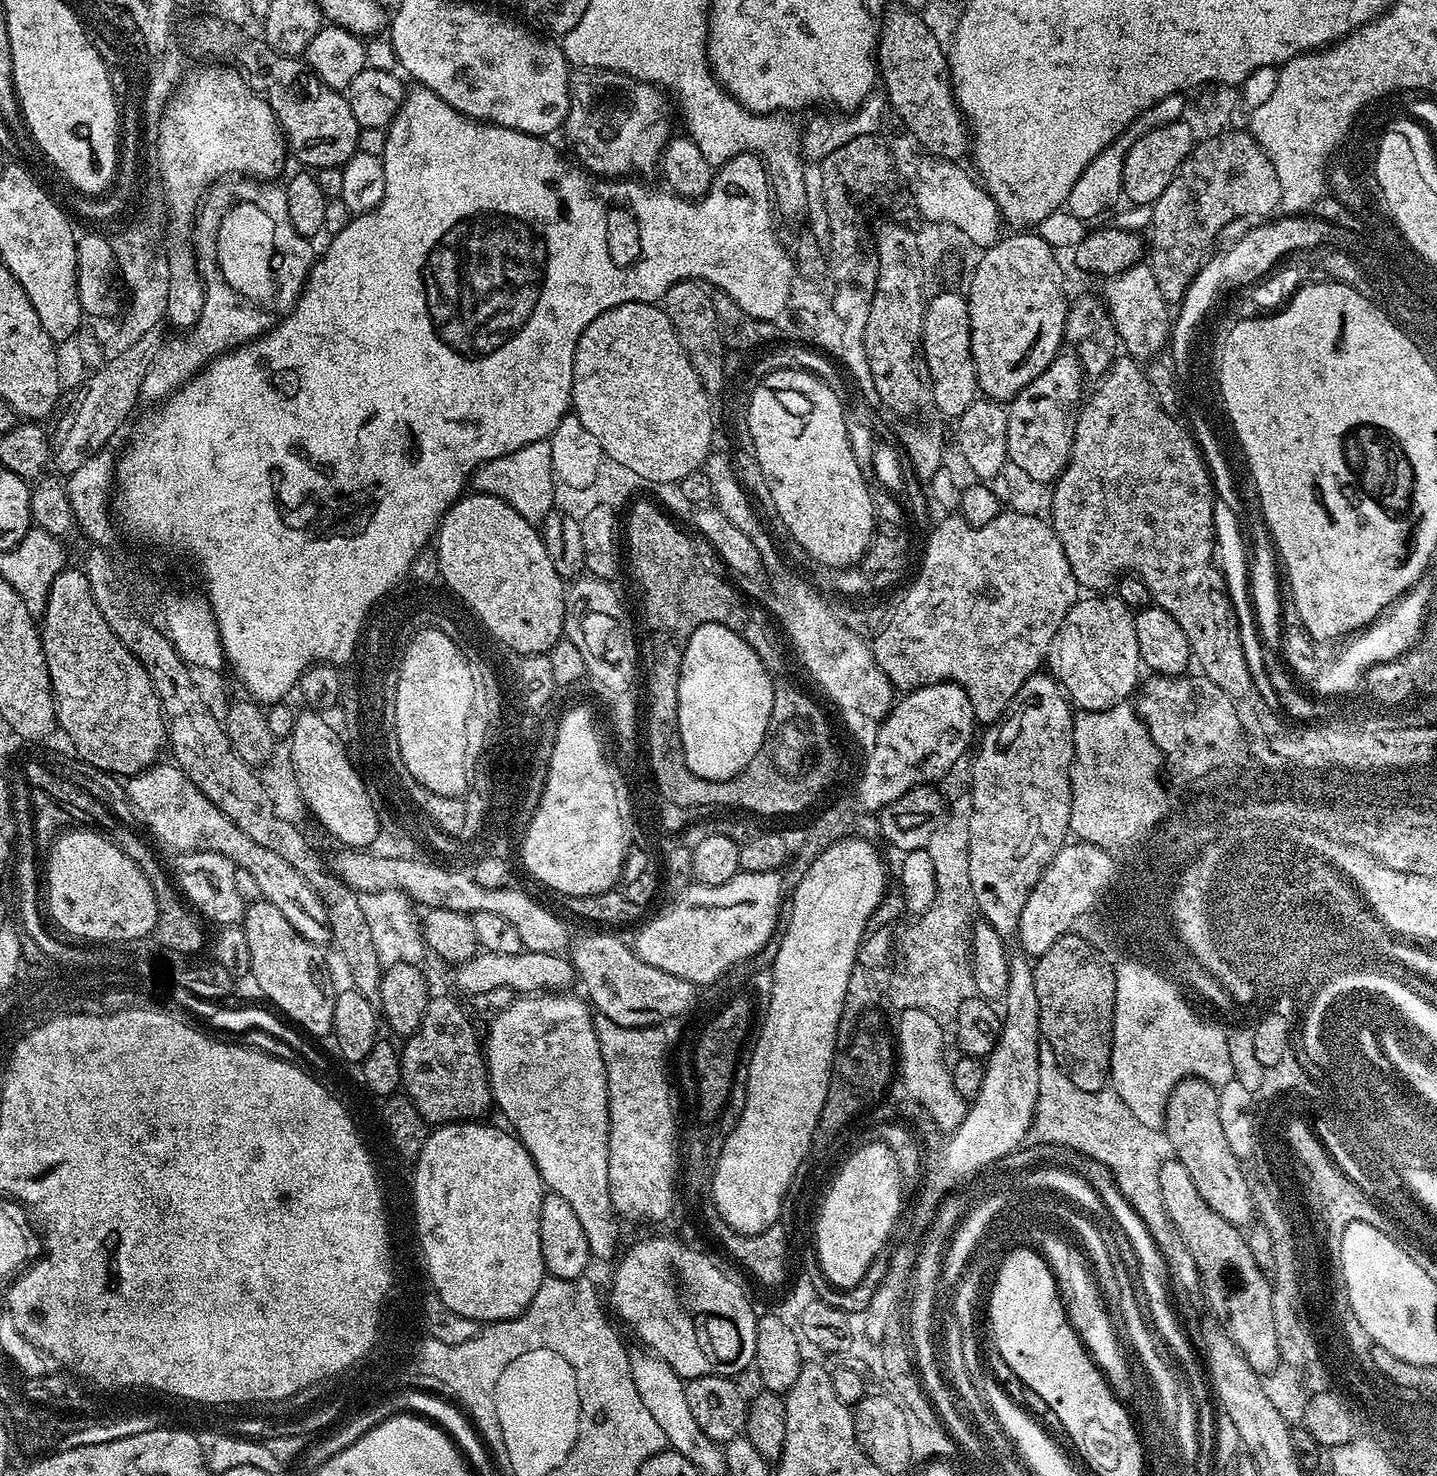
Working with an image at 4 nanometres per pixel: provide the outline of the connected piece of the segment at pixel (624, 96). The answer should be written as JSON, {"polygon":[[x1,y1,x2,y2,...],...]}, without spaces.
{"polygon":[[593,68,591,70,580,70,571,77,570,91,568,93,568,116,564,120,562,129,563,135,568,135,568,140,572,143,572,148,576,151,575,159,587,171,605,178,628,178,633,174,640,174,636,172,652,172,657,171,660,164,660,154,664,150,665,144,668,143,670,137,673,135,672,129,672,116,668,113,668,100,669,97,665,95,659,87,653,84,643,84,640,80,632,80,629,76,623,76,621,72,607,72,605,68]]}

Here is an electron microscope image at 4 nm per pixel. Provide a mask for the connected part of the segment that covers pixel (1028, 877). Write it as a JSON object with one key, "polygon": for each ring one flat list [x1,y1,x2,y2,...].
{"polygon":[[1048,674,1031,676,1008,703,1004,715,987,729,972,760,969,876,979,915,1001,938,1015,937,1027,896,1070,836,1074,712,1065,693]]}

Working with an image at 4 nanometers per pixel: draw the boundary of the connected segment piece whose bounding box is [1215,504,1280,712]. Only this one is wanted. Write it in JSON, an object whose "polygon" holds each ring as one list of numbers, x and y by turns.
{"polygon":[[1219,505,1217,507,1217,516,1215,518,1215,538,1216,538,1216,564,1220,572,1224,575,1224,581,1227,583,1228,593,1231,596,1232,607,1235,610,1239,622,1239,632,1242,638,1243,653,1246,654,1247,669,1250,670,1251,680,1254,682,1258,694,1262,695,1263,702,1268,709,1273,712,1280,710,1280,704,1270,678,1265,670,1265,664,1262,660,1262,643,1257,631,1253,606,1249,593,1249,559,1247,547,1244,548,1240,524,1234,514,1235,509,1231,505]]}

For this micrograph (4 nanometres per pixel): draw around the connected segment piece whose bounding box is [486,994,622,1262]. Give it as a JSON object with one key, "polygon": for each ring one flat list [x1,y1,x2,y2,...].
{"polygon":[[524,994,497,1014,488,1032,488,1044,486,1040,488,1083,492,1085,495,1107,500,1107,501,1114,512,1123,510,1128,516,1139,531,1154,545,1189,562,1194,569,1206,574,1206,593,1257,612,1262,622,1243,621,1221,612,1208,608,1177,608,1079,593,1013,583,999,568,995,572,994]]}

